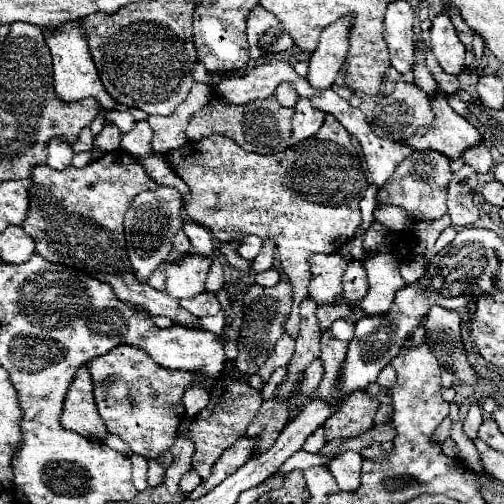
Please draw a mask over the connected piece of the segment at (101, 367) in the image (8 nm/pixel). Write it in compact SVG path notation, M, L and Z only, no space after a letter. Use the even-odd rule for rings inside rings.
M126 344L112 348L106 356L94 358L88 368L94 380L94 402L108 432L120 436L130 444L134 454L140 454L146 460L156 460L174 444L178 426L184 420L182 396L186 388L196 380L208 390L214 384L214 378L200 370L166 370L140 348L130 348Z

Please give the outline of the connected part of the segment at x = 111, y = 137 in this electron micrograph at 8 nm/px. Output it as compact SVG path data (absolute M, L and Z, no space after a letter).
M106 122L106 126L104 126L104 130L100 132L100 136L94 138L94 146L96 146L96 148L102 148L102 150L106 150L106 152L118 150L118 148L120 148L120 130L118 130L118 126Z

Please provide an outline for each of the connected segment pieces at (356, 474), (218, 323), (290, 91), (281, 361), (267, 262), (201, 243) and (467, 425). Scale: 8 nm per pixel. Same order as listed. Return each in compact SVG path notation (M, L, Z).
M342 452L328 462L332 476L336 478L338 486L346 492L352 492L360 484L360 470L362 470L362 456L358 452Z
M218 312L216 316L204 316L204 318L198 318L198 328L210 330L210 332L214 332L216 336L220 336L220 332L224 330L224 314Z
M284 82L284 84L280 84L278 86L278 90L276 90L276 98L278 98L278 102L282 104L282 106L286 106L286 108L294 108L296 106L296 100L298 100L298 94L296 94L296 88L288 82Z
M282 336L282 338L276 342L276 348L274 348L274 352L270 354L270 358L268 358L268 360L260 366L260 370L258 370L258 376L262 378L262 382L266 384L266 382L270 380L270 376L272 376L272 372L274 372L278 366L286 366L286 364L290 362L292 354L294 354L294 342L290 342L288 336Z
M264 242L264 248L252 260L252 268L254 268L254 272L264 272L272 266L274 266L274 242Z
M184 222L184 228L186 236L190 238L190 244L192 244L192 252L196 254L206 254L206 256L214 256L214 246L212 246L212 236L210 232L202 226L202 224L196 224L196 222Z
M474 404L474 406L470 408L470 412L466 414L466 418L464 418L464 432L466 432L466 436L468 436L470 440L472 440L472 438L476 438L476 434L478 434L478 428L480 428L482 420L484 420L482 410L478 408L478 404Z

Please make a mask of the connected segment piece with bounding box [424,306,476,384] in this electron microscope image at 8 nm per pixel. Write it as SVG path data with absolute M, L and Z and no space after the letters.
M434 306L424 322L428 344L432 352L438 356L438 362L444 368L452 368L460 382L474 382L476 374L466 360L464 344L460 338L460 316L458 312L450 312Z

